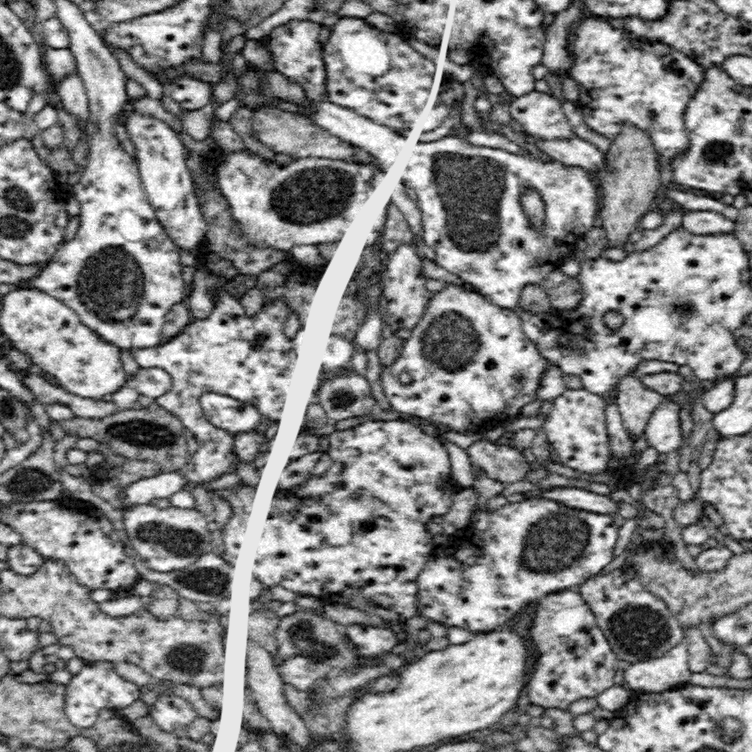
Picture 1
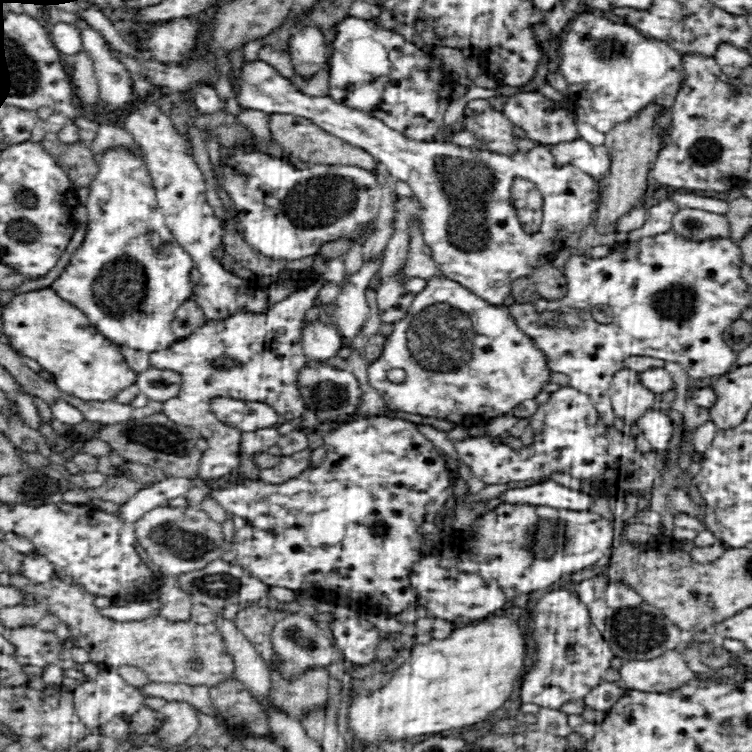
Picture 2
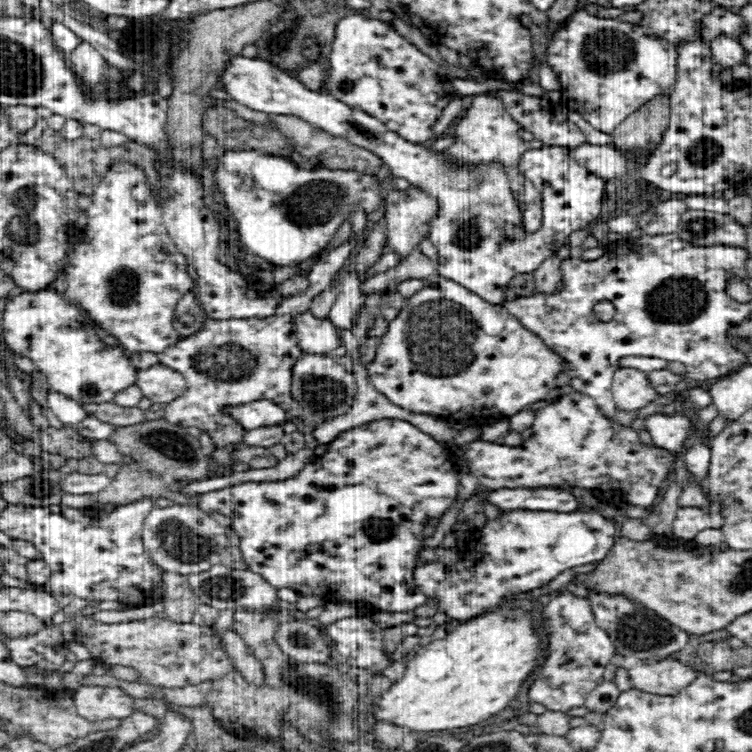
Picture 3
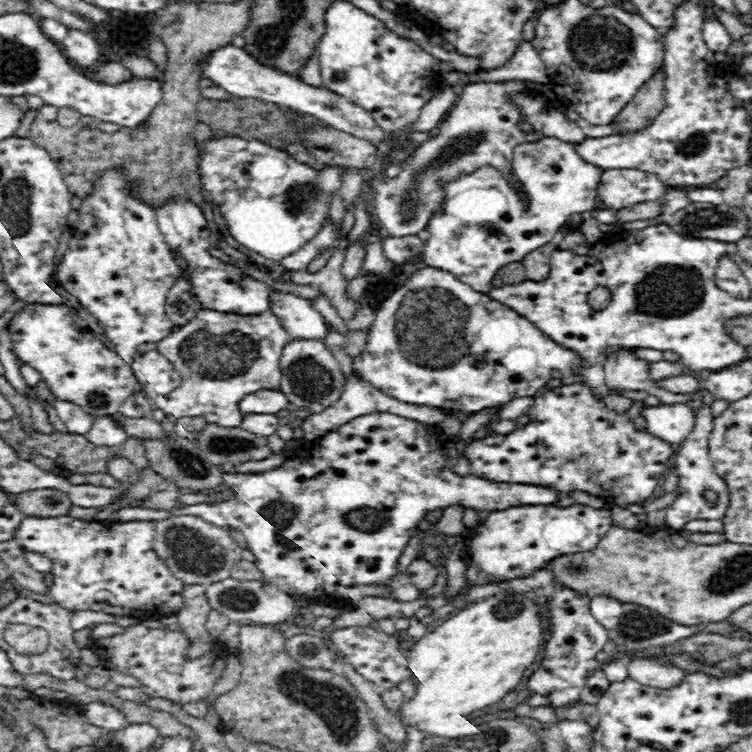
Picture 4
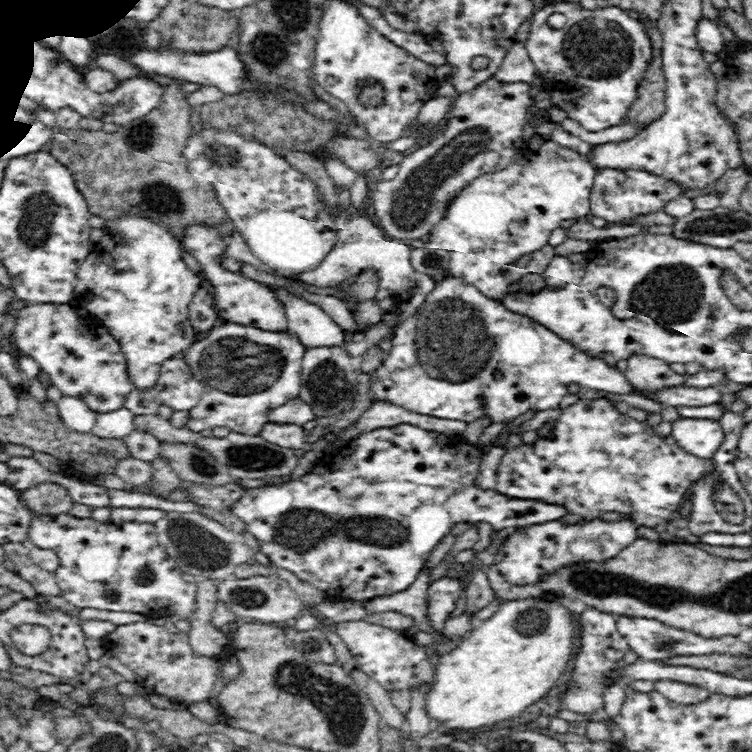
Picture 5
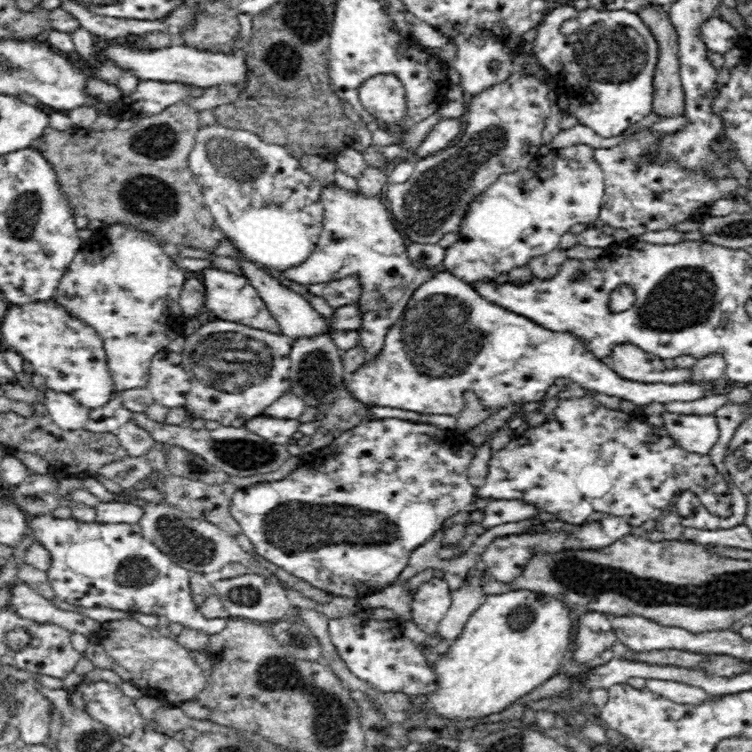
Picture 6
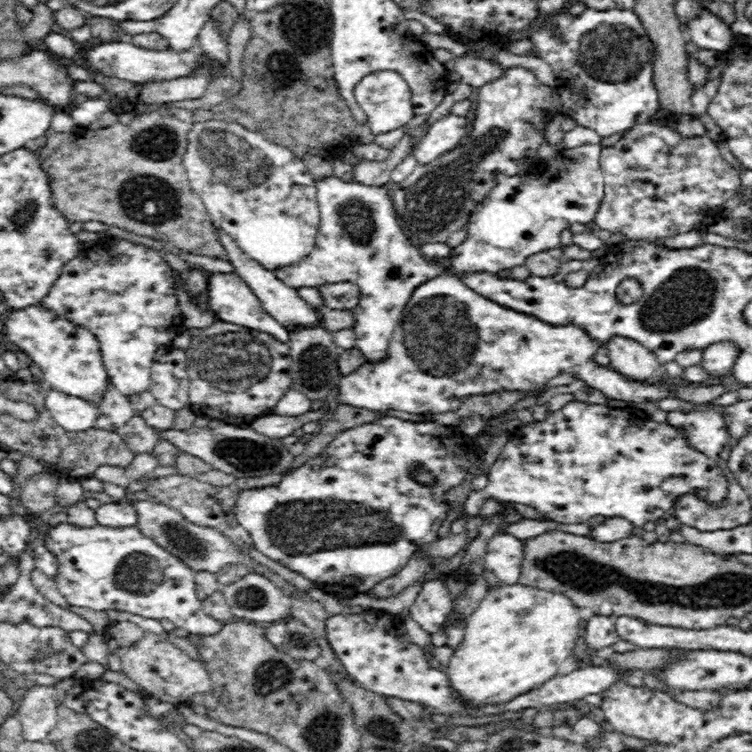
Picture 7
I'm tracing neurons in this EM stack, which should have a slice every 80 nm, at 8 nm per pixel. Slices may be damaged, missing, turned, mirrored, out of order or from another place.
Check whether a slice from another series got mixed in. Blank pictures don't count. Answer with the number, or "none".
none

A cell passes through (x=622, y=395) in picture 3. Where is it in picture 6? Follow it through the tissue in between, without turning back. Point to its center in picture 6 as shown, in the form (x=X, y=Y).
(x=629, y=361)

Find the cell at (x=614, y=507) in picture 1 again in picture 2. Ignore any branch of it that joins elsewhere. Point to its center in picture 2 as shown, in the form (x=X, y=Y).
(x=545, y=494)

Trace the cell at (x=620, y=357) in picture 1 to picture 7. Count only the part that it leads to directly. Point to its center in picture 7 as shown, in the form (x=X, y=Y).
(x=695, y=297)

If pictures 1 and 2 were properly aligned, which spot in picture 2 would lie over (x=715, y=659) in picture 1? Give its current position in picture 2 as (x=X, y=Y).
(x=709, y=657)

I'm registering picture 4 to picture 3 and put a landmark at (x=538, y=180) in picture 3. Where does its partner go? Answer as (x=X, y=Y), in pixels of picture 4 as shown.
(x=530, y=171)

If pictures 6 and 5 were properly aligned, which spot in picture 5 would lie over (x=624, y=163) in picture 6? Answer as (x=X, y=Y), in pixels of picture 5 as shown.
(x=612, y=159)

